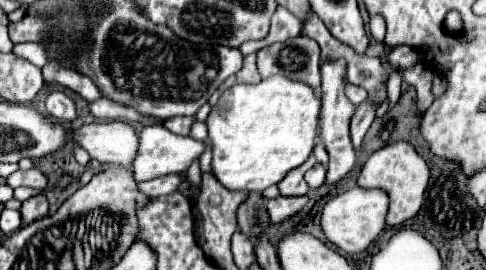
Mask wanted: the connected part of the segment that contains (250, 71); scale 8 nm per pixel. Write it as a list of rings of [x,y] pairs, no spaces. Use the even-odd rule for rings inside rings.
[[[251,53],[251,55],[247,55],[245,57],[245,61],[243,61],[243,67],[241,67],[241,71],[239,73],[235,73],[233,77],[229,77],[213,95],[211,95],[211,99],[209,99],[209,103],[211,105],[215,105],[217,103],[217,99],[219,99],[219,95],[225,91],[225,89],[229,89],[229,87],[233,87],[235,83],[259,83],[261,81],[261,77],[259,77],[259,73],[257,73],[257,55],[255,53]]]

